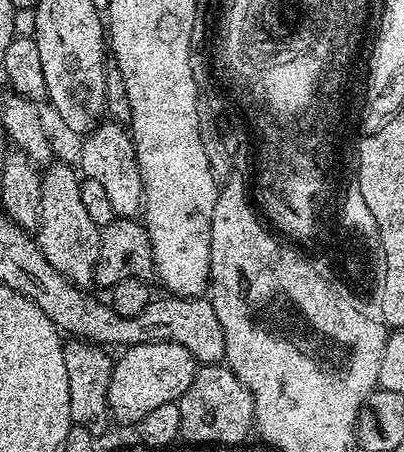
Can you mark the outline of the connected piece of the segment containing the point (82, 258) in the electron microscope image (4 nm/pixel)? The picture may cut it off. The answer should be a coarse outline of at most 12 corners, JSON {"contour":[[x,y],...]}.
{"contour":[[42,172],[37,242],[76,287],[95,278],[101,228],[81,175]]}

